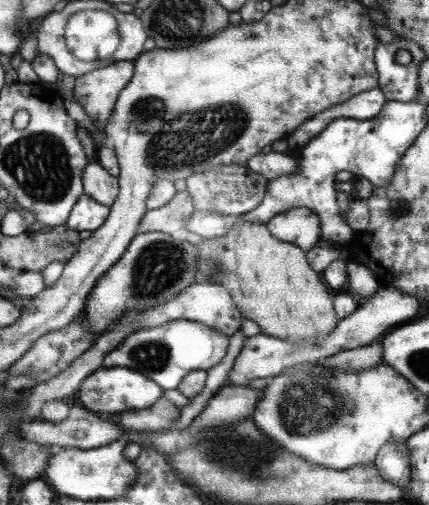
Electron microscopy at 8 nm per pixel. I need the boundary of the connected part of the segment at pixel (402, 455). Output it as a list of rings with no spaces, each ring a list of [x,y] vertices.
[[[386,442],[377,452],[373,463],[387,482],[401,489],[407,486],[410,470],[408,449],[404,443]]]

